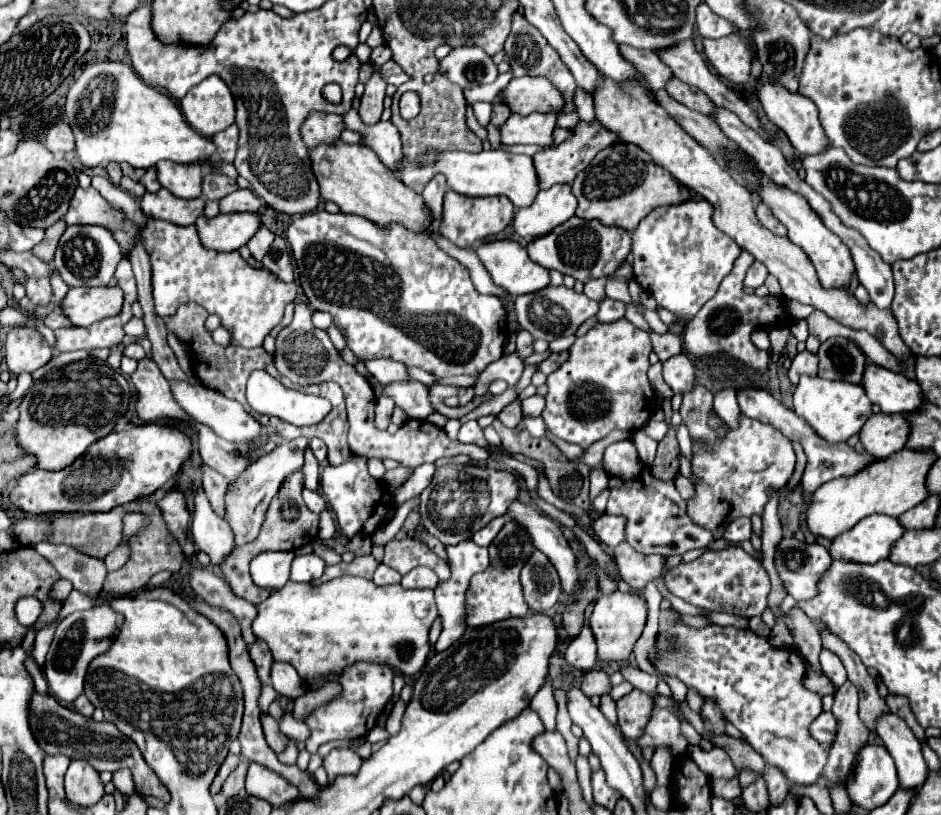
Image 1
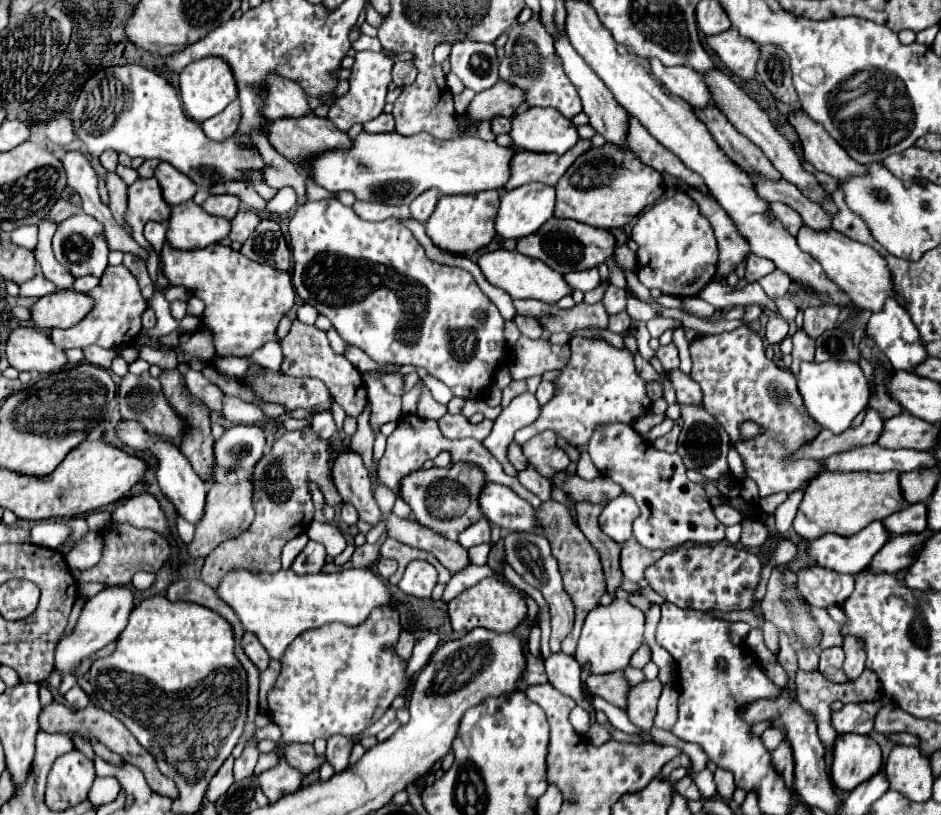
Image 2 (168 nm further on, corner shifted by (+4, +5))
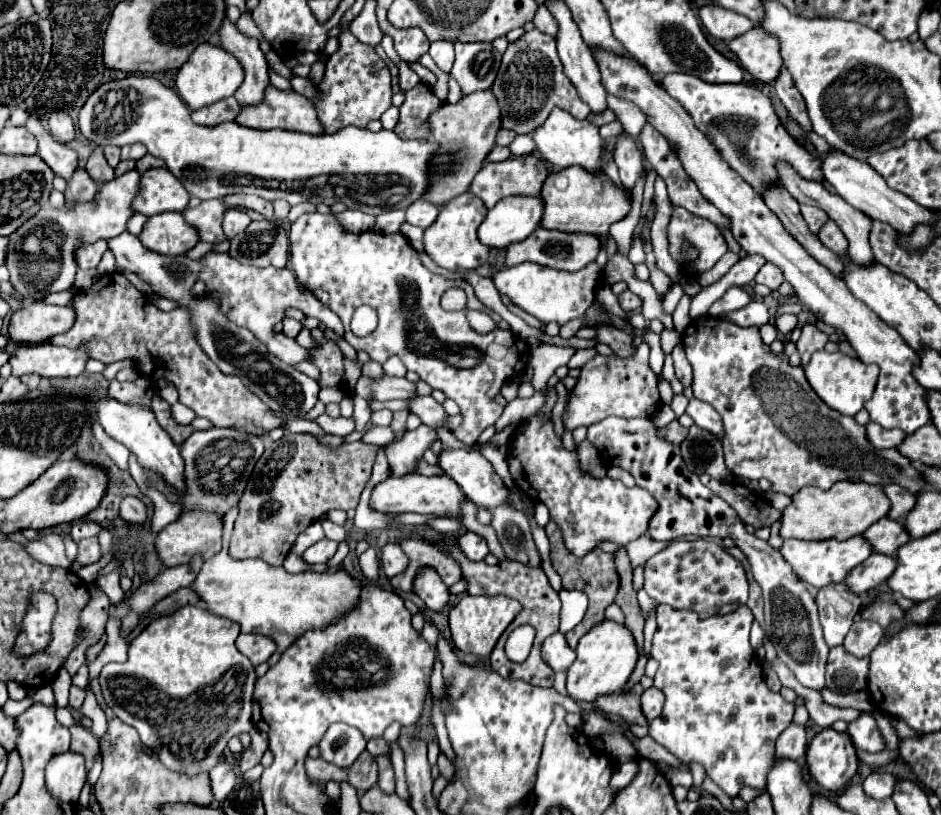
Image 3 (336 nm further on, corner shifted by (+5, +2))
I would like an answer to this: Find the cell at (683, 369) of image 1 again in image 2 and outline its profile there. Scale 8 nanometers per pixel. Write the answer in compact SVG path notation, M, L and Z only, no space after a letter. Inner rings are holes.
M679 369L671 371L671 381L673 387L677 391L677 403L685 403L685 405L701 405L701 387L685 373L681 373Z

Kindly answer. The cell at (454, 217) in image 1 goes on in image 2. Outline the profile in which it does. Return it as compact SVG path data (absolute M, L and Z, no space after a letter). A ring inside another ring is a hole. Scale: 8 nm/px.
M481 191L481 195L449 195L441 197L433 215L429 217L425 229L427 237L441 251L453 255L473 255L487 247L495 237L495 215L499 207L499 191Z

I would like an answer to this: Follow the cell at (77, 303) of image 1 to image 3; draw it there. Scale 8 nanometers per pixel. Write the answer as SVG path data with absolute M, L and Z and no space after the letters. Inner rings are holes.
M32 302L12 314L10 338L18 344L40 344L60 332L68 332L76 322L72 306L50 306Z

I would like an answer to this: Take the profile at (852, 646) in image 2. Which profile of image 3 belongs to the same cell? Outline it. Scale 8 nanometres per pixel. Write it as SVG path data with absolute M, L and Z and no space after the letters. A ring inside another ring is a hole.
M858 620L852 624L852 628L844 640L844 650L856 658L866 658L880 644L882 634L884 632L876 622Z

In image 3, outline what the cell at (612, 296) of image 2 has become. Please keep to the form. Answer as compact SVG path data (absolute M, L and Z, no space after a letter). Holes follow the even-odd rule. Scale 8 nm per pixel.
M624 290L618 296L618 302L620 302L622 310L640 310L640 306L642 306L642 300L636 294L632 294L630 290Z

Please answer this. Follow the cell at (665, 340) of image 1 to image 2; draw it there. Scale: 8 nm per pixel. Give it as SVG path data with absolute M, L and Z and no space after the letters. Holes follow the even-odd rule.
M669 343L667 347L659 347L657 349L657 355L659 355L665 371L679 369L679 353L677 353L677 347L673 343Z

